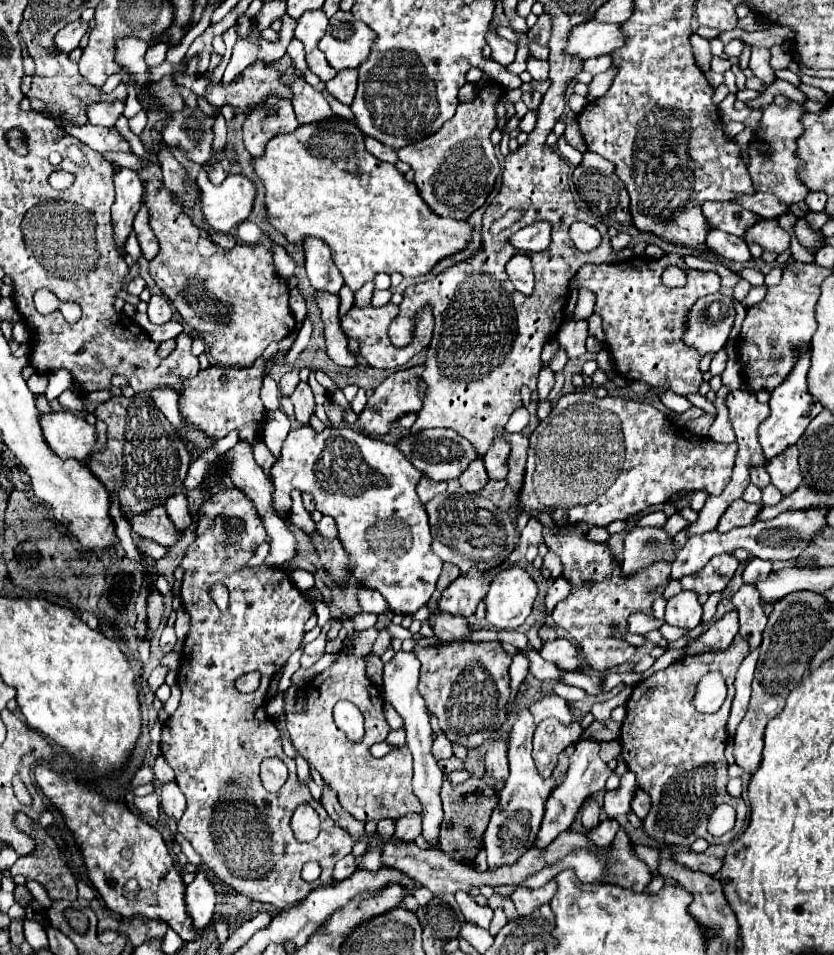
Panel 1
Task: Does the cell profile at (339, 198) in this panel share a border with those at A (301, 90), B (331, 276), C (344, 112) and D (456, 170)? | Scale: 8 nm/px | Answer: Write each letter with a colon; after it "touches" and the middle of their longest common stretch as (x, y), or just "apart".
A: touches (318, 122)
B: touches (330, 254)
C: touches (344, 119)
D: touches (431, 208)

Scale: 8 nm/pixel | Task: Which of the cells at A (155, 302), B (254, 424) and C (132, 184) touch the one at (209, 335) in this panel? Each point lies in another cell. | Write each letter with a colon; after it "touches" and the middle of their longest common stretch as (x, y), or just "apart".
A: touches (167, 299)
B: touches (236, 366)
C: touches (142, 195)

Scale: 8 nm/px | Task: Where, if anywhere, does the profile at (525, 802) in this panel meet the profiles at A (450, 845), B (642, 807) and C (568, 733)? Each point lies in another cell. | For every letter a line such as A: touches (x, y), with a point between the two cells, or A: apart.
A: touches (489, 818)
B: apart
C: touches (533, 758)

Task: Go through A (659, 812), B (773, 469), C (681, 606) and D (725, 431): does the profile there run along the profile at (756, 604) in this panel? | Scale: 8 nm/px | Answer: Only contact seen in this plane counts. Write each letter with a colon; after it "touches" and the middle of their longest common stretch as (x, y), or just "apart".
A: touches (745, 640)
B: apart
C: apart
D: apart

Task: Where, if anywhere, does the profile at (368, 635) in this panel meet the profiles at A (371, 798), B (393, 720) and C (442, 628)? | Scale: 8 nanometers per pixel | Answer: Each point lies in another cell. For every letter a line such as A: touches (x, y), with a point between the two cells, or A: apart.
A: touches (352, 654)
B: apart
C: apart

